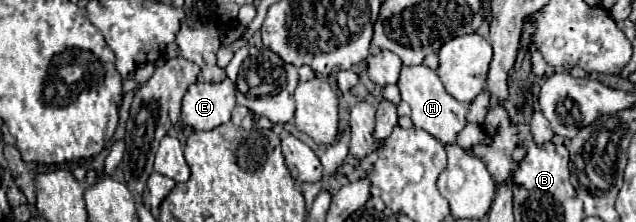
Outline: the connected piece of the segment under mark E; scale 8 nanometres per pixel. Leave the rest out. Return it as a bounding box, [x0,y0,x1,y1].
[182,78,236,130]

